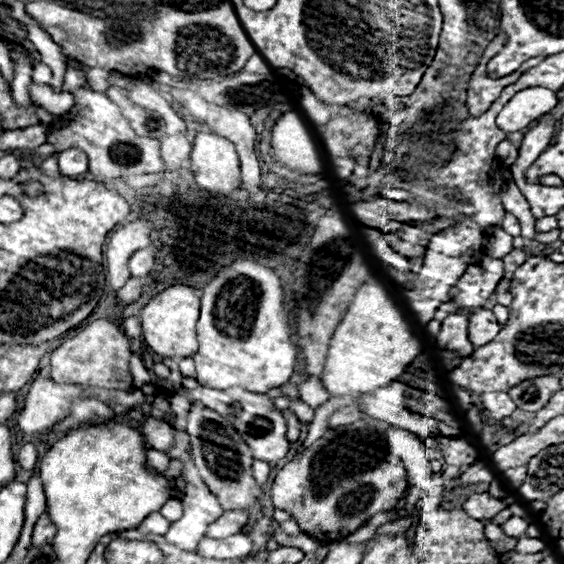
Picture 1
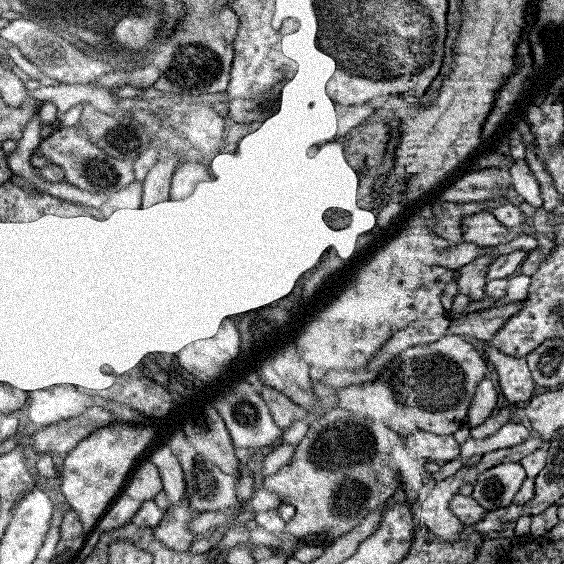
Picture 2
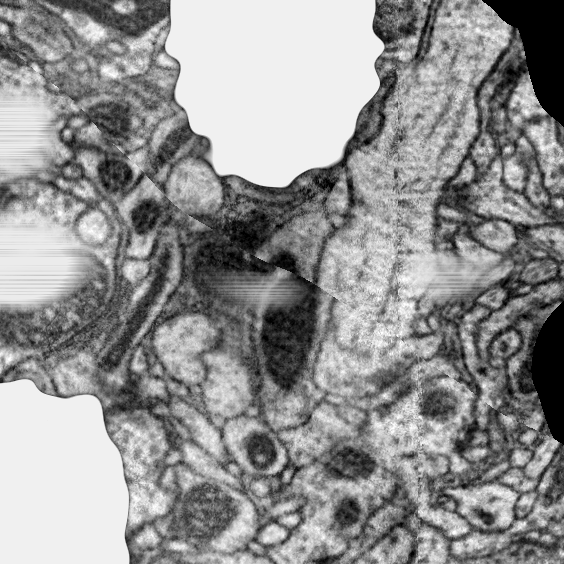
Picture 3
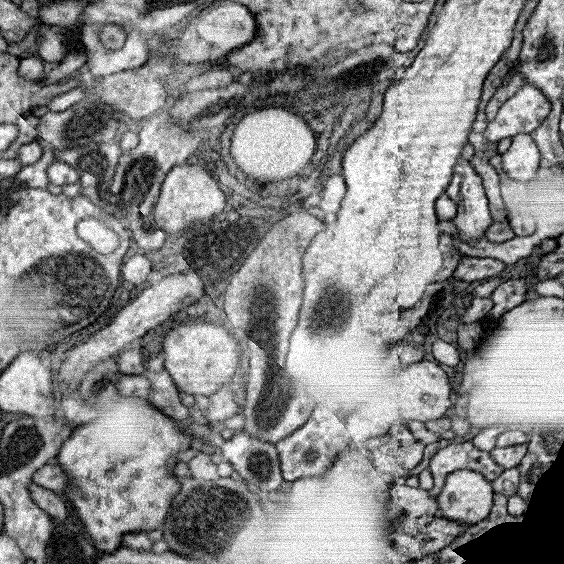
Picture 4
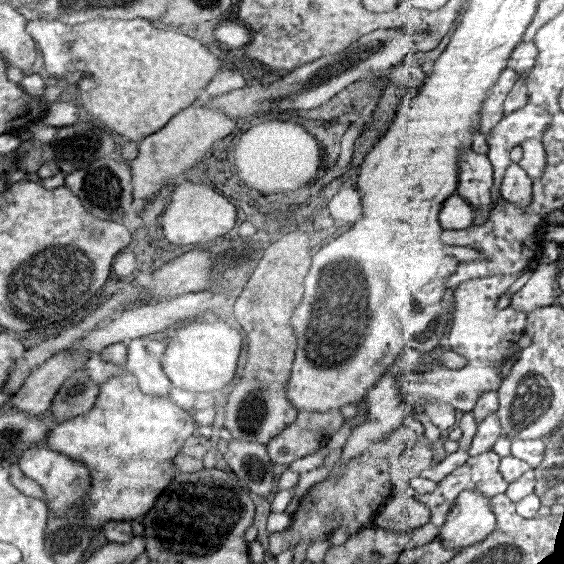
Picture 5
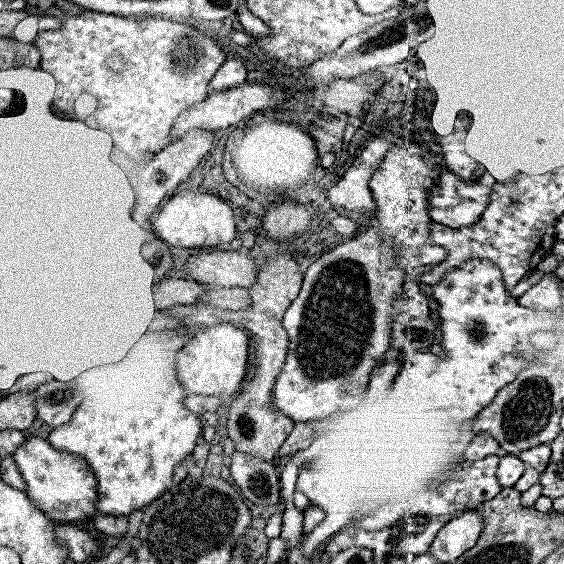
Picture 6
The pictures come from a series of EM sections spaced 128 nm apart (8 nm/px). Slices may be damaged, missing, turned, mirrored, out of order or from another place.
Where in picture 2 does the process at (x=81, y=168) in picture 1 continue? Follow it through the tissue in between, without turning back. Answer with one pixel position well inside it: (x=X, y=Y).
(x=51, y=174)

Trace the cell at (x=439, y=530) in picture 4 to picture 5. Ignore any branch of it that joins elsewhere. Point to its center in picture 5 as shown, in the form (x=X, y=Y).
(x=429, y=556)

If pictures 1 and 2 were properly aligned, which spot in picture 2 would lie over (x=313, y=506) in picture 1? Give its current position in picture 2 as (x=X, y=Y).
(x=310, y=504)

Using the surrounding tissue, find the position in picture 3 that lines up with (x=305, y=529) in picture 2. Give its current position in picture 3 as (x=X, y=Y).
(x=304, y=546)

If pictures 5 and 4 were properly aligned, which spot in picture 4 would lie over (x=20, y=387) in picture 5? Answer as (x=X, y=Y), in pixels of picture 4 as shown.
(x=30, y=397)

